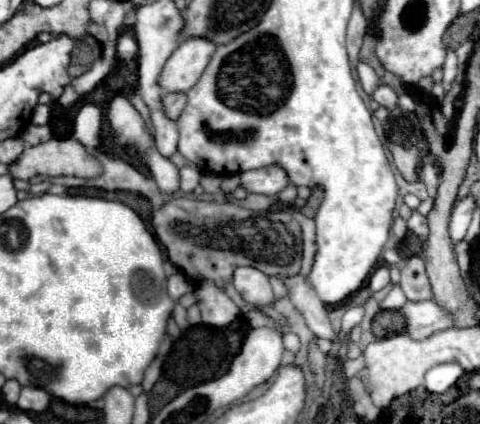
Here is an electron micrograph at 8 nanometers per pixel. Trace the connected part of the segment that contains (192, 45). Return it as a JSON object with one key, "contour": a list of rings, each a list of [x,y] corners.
{"contour":[[[185,38],[165,62],[159,86],[165,92],[189,92],[209,64],[215,48],[207,38]]]}

